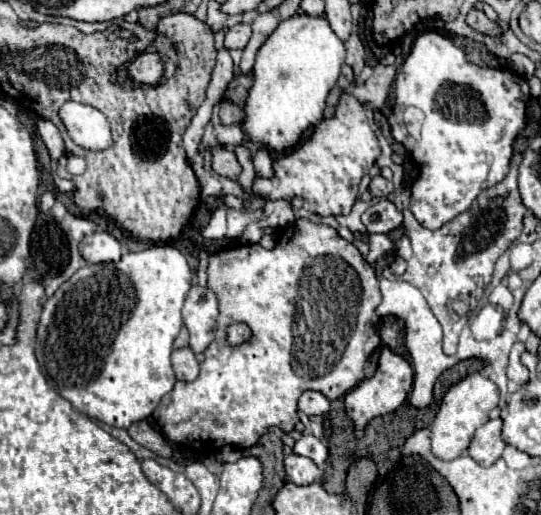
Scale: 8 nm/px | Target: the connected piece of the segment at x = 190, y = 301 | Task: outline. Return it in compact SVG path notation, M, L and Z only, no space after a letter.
M193 286L183 304L183 322L189 330L189 348L193 352L203 352L215 336L217 330L217 298L209 288Z

